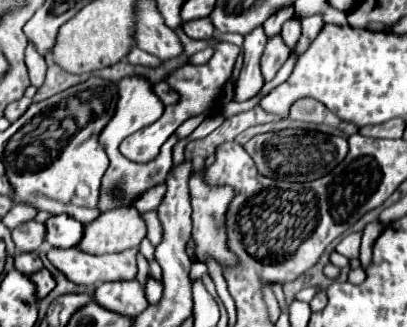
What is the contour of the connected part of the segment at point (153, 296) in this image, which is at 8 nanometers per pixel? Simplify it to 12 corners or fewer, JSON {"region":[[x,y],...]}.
{"region":[[148,279],[146,291],[148,303],[158,303],[162,297],[162,283]]}

